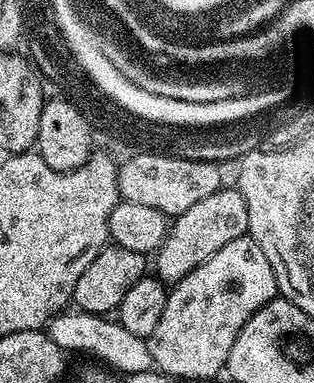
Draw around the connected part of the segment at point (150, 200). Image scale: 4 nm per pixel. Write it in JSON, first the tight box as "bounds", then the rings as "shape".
{"bounds":[118,153,223,217],"shape":[[[150,153],[132,154],[118,164],[120,200],[149,205],[162,215],[177,217],[186,211],[194,212],[205,197],[217,193],[223,186],[220,164],[185,161],[177,157],[152,155]]]}

